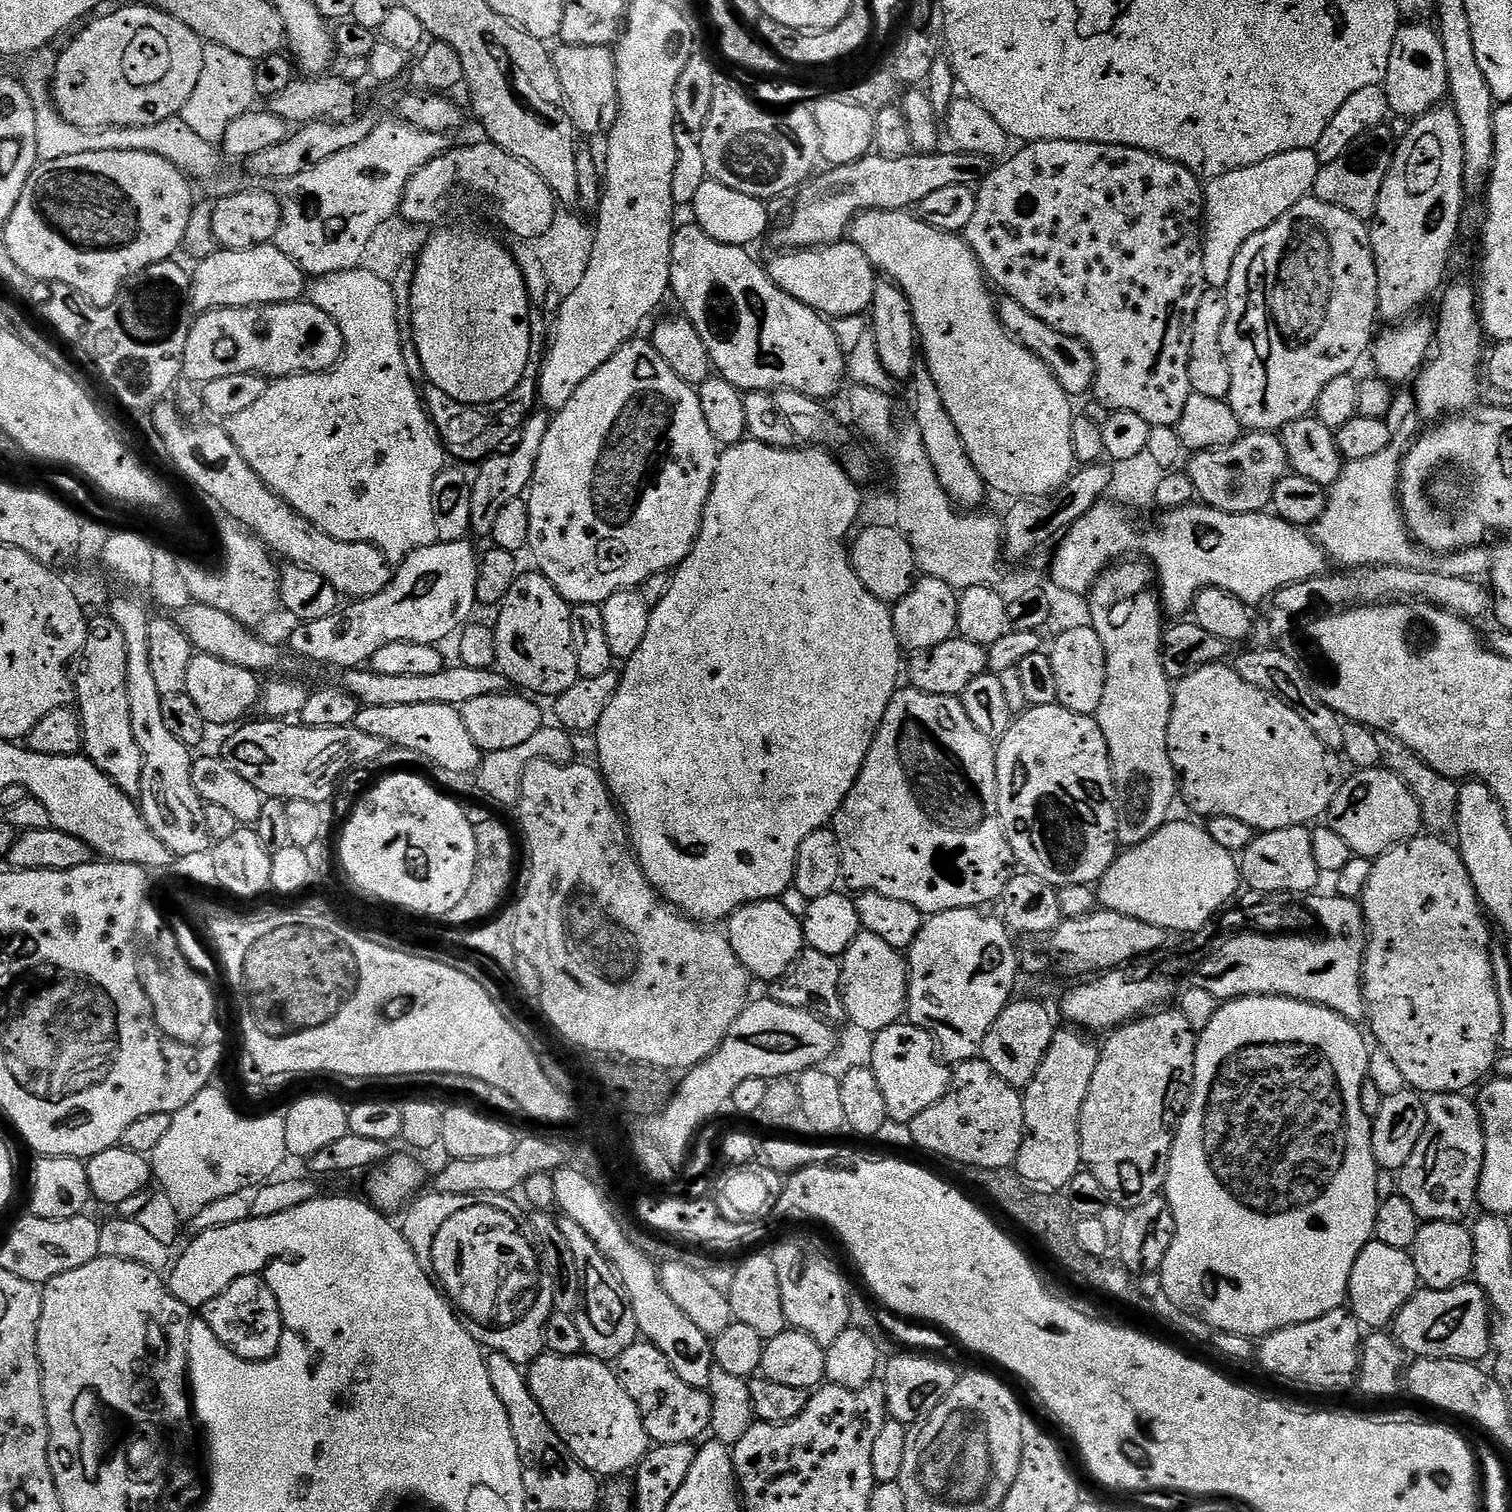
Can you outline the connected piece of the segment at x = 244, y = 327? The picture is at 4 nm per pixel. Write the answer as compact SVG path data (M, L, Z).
M310 302L263 304L257 308L216 308L213 312L201 312L193 319L190 338L186 338L186 354L184 355L182 376L185 381L196 386L202 386L206 382L214 382L214 378L230 378L230 374L258 374L265 378L283 378L285 376L299 376L305 372L331 372L343 355L344 335L340 326L334 322L334 318L330 314L318 310Z

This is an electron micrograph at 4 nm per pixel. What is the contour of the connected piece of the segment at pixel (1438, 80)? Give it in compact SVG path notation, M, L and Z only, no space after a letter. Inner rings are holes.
M1408 22L1398 31L1390 50L1390 66L1383 82L1389 109L1397 117L1424 116L1448 96L1446 50L1442 50L1439 31L1428 22Z

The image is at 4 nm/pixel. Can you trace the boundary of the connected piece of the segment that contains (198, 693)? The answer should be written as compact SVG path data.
M196 654L193 655L190 662L190 671L186 674L184 691L192 699L194 706L198 706L198 711L202 713L205 724L209 726L215 726L215 724L232 724L228 726L236 726L247 717L244 715L252 707L255 709L259 705L262 695L262 680L257 673L246 670L242 666L234 666L234 662L222 662L222 658Z

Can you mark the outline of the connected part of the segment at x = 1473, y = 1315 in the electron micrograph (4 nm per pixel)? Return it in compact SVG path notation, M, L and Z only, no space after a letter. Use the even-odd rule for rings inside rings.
M1465 1282L1447 1288L1446 1290L1434 1290L1421 1287L1402 1306L1394 1321L1394 1338L1412 1358L1425 1360L1470 1360L1483 1361L1484 1355L1490 1352L1490 1305L1488 1295L1484 1293L1475 1282Z

